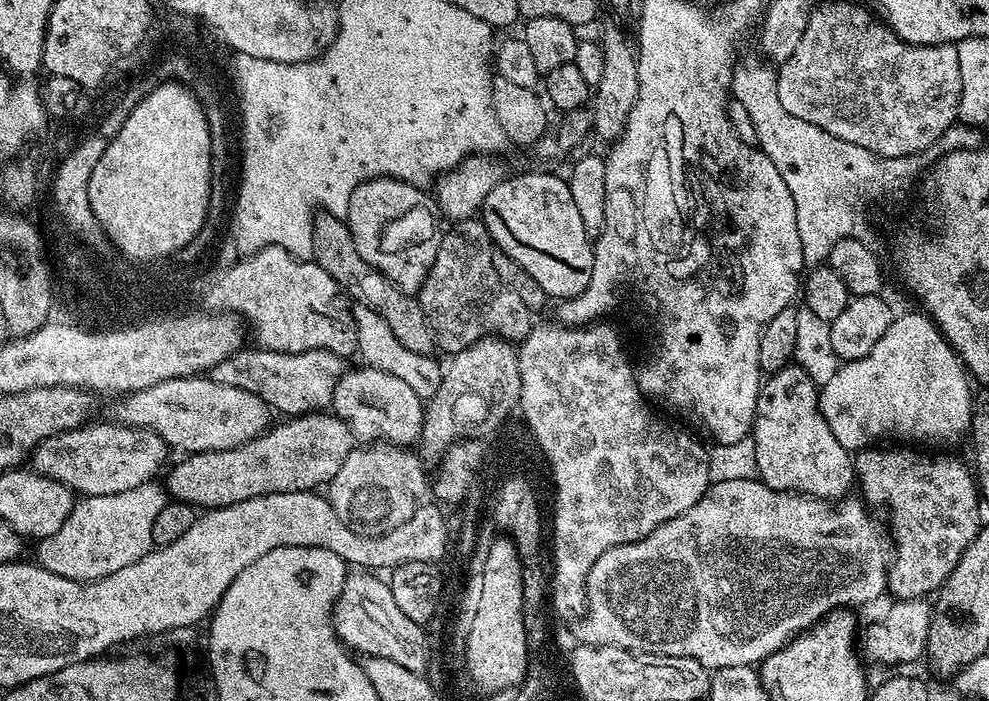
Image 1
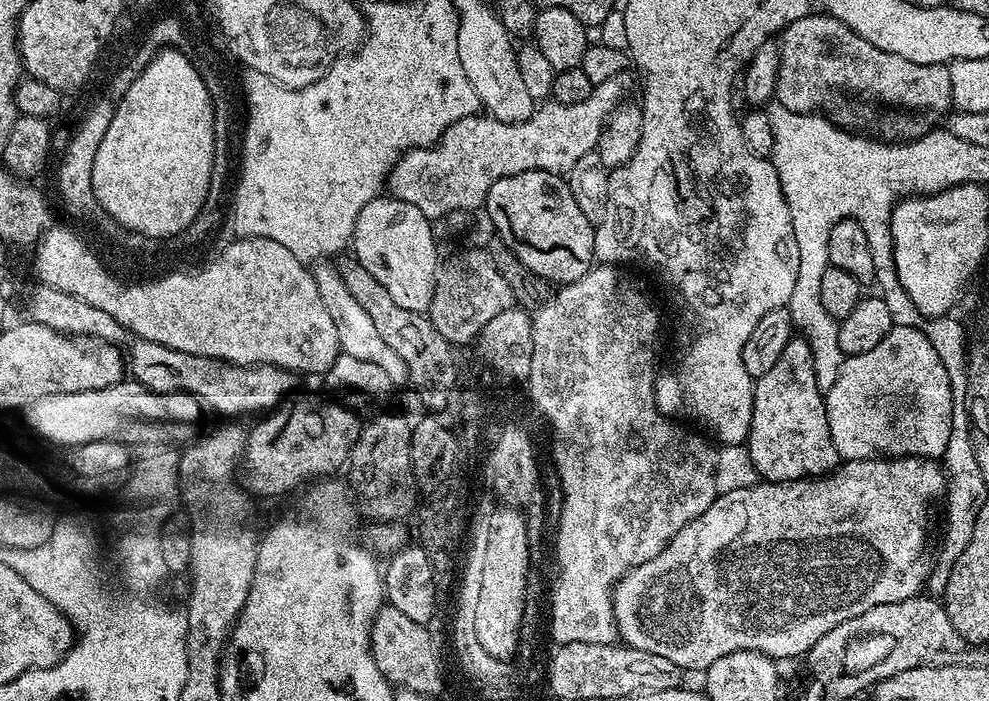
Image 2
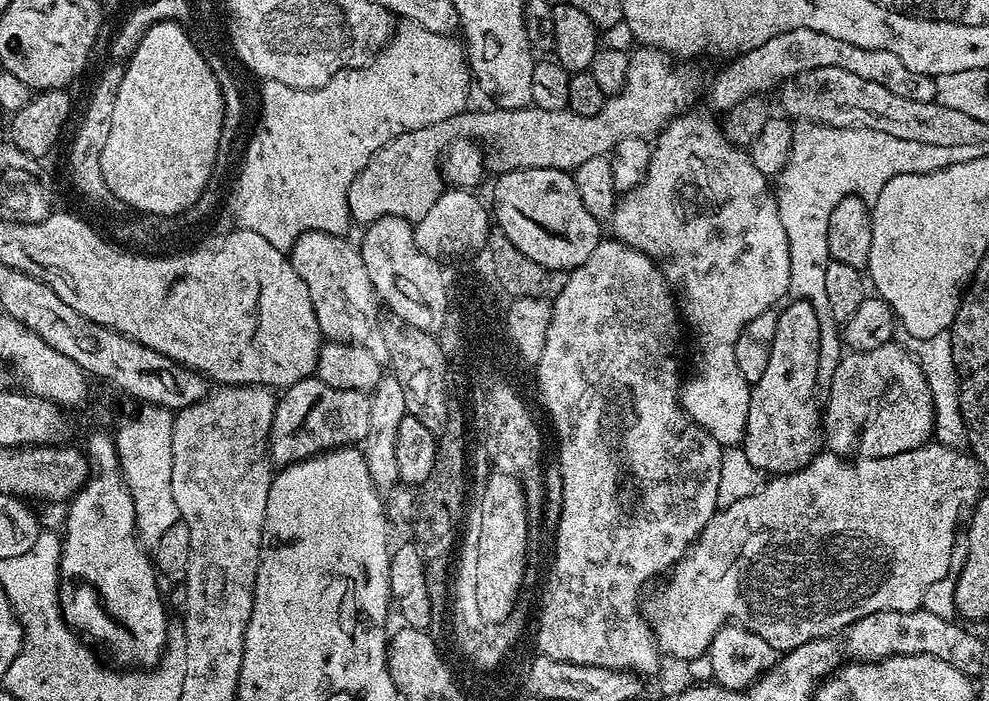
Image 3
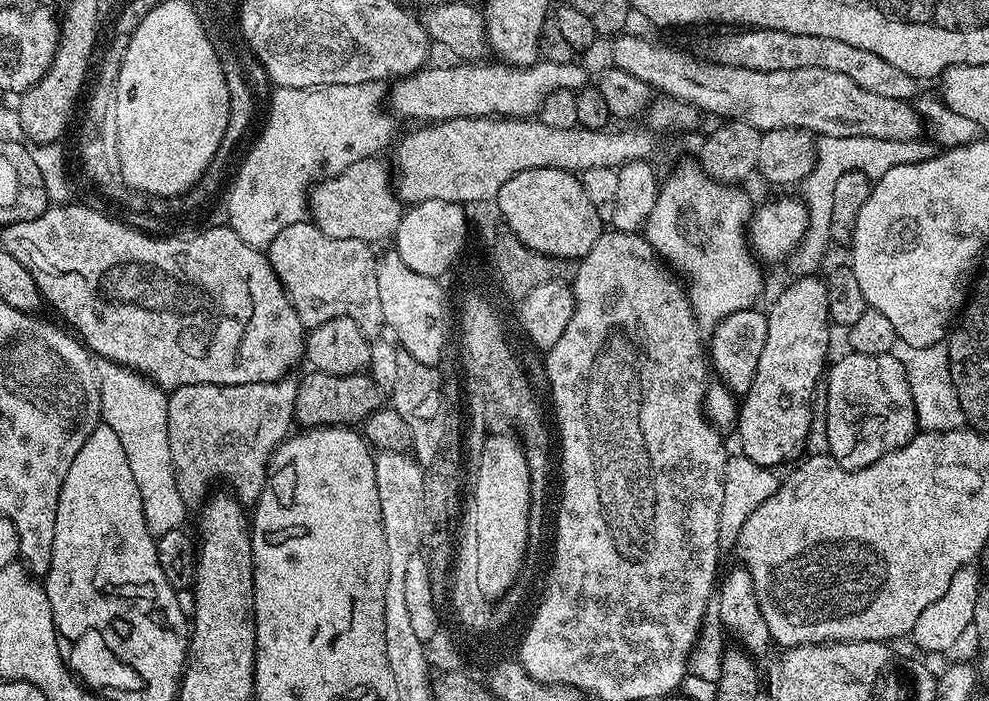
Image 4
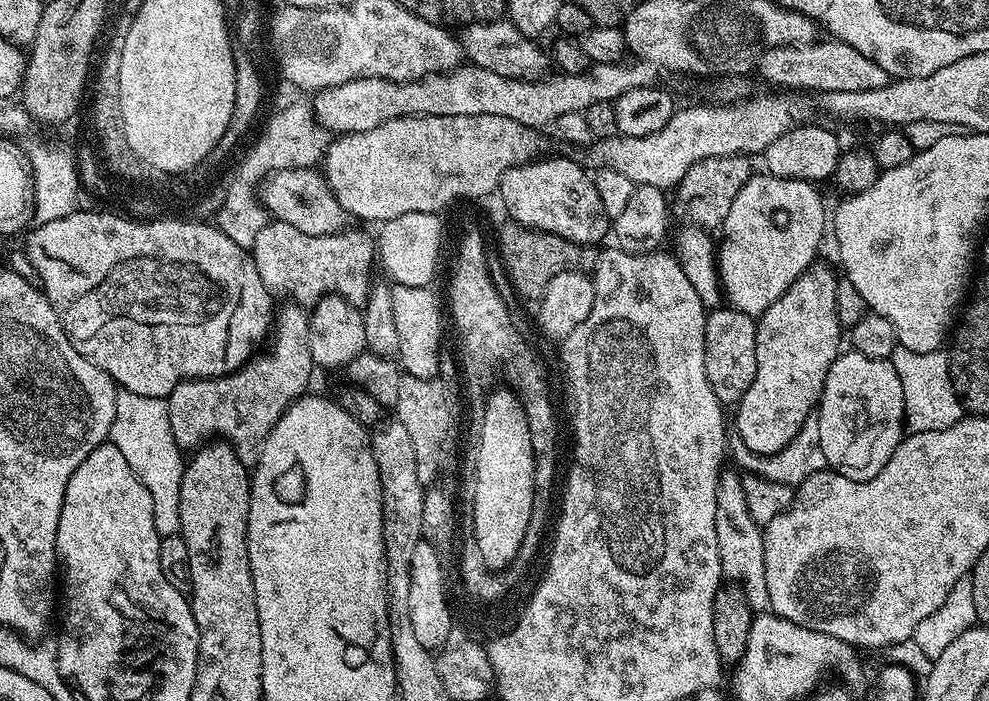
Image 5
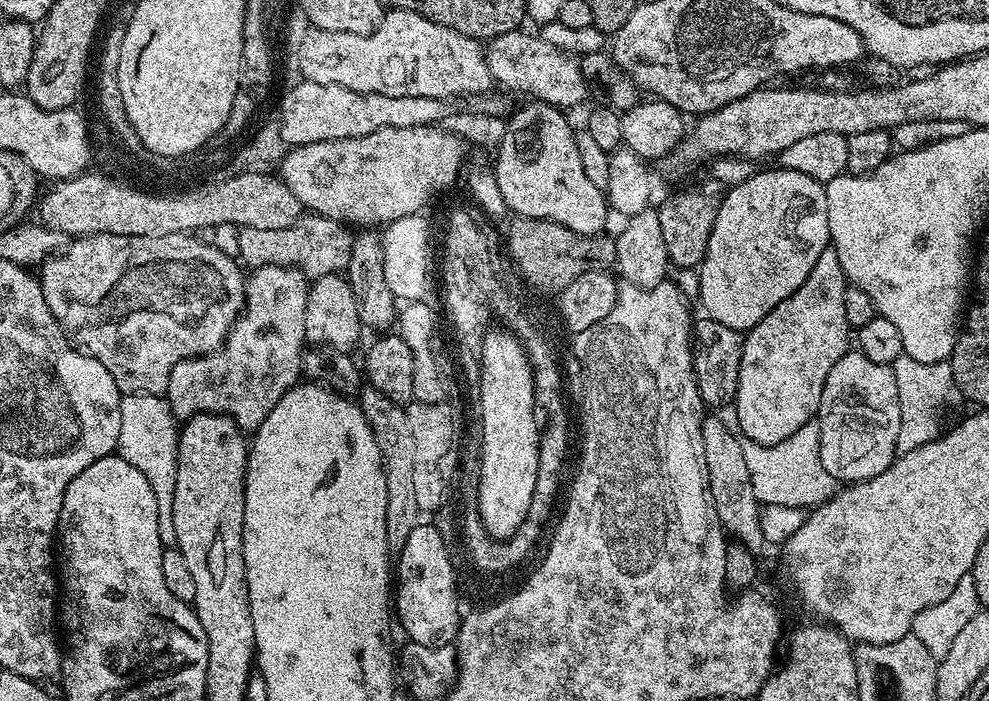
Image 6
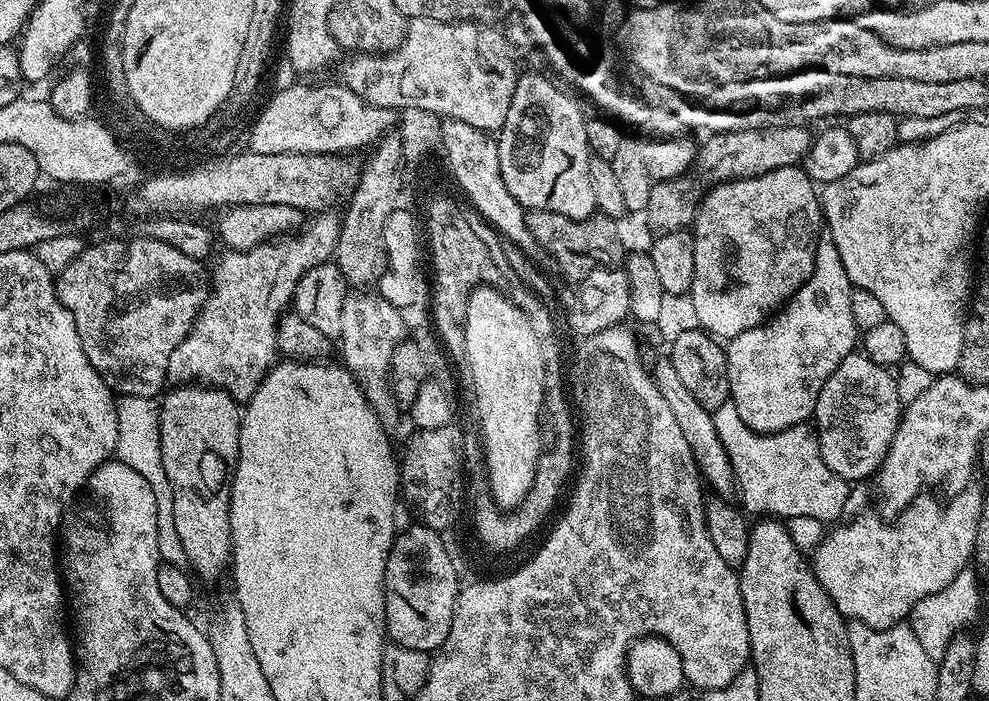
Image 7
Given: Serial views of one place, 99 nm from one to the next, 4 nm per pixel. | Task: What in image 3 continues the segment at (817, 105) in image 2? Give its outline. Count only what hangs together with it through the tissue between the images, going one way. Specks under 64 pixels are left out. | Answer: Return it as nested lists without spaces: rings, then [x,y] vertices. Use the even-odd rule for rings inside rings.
[[[809,28],[778,34],[770,38],[770,42],[762,42],[762,46],[754,50],[731,57],[725,64],[728,65],[712,80],[713,106],[711,105],[713,109],[721,108],[720,112],[724,114],[745,97],[759,93],[759,88],[775,89],[791,76],[814,70],[818,66],[838,66],[842,70],[850,70],[850,74],[858,74],[858,78],[870,78],[870,82],[878,82],[886,86],[886,90],[902,94],[902,98],[914,98],[914,102],[930,102],[938,96],[937,81],[933,77],[910,70],[894,54],[886,50],[866,50],[862,46],[850,46],[850,42],[842,42],[842,38],[830,38],[830,34],[822,34]]]

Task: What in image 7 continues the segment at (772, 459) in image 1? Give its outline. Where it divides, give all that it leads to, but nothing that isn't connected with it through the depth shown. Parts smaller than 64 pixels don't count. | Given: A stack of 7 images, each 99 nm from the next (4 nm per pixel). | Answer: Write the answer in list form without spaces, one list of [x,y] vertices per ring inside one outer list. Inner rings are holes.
[[[821,235],[816,243],[814,270],[807,282],[792,295],[771,318],[763,324],[731,337],[727,341],[728,353],[728,391],[731,402],[737,407],[738,417],[752,431],[769,434],[786,430],[788,427],[813,419],[818,394],[826,386],[826,378],[838,370],[838,366],[848,356],[853,355],[858,344],[858,329],[854,326],[854,314],[850,307],[850,294],[854,285],[842,266],[838,246],[834,246],[831,236]]]

